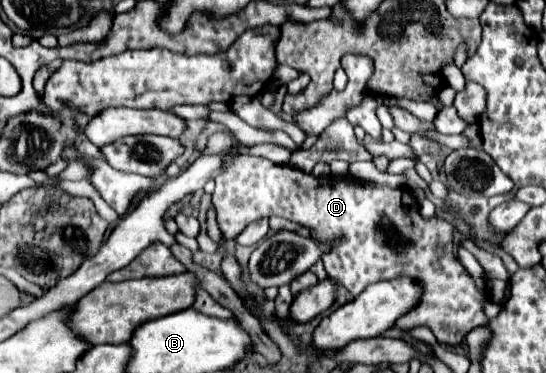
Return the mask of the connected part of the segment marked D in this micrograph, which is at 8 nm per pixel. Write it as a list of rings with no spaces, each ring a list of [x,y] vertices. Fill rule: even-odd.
[[[247,154],[239,156],[239,158],[235,158],[235,160],[227,160],[225,172],[219,174],[219,180],[215,180],[215,182],[217,182],[217,186],[215,186],[215,192],[213,192],[213,208],[215,208],[215,214],[217,214],[219,230],[223,232],[223,238],[225,238],[225,240],[235,240],[235,238],[245,230],[245,226],[247,226],[251,220],[281,216],[281,218],[287,218],[287,220],[291,220],[291,222],[299,222],[299,224],[307,226],[307,228],[311,230],[311,234],[317,234],[312,235],[312,237],[321,242],[335,241],[335,248],[331,248],[330,252],[325,253],[321,259],[323,264],[325,264],[327,276],[329,276],[331,280],[335,280],[337,284],[341,284],[343,288],[347,288],[353,296],[359,296],[369,284],[375,284],[375,282],[381,282],[381,280],[393,280],[393,278],[399,278],[399,276],[407,276],[407,278],[413,278],[415,282],[419,282],[421,288],[423,288],[421,300],[419,300],[419,304],[417,304],[415,308],[411,308],[411,312],[407,312],[405,316],[401,316],[401,318],[397,320],[397,328],[399,328],[399,330],[411,330],[411,328],[415,328],[415,326],[429,326],[429,328],[433,330],[433,334],[437,336],[439,342],[445,342],[445,344],[459,344],[459,342],[463,340],[463,336],[465,336],[469,330],[487,324],[487,316],[483,314],[483,298],[485,298],[485,294],[475,288],[473,278],[471,278],[471,276],[467,274],[467,270],[463,270],[463,266],[453,258],[453,252],[451,252],[451,248],[453,248],[453,228],[451,228],[451,224],[447,224],[447,222],[441,220],[441,218],[423,218],[423,216],[419,214],[419,204],[417,204],[417,200],[413,198],[413,194],[411,194],[409,188],[401,188],[401,190],[395,188],[395,190],[393,190],[393,188],[389,188],[389,186],[379,186],[379,184],[365,182],[365,180],[351,180],[351,182],[349,182],[349,180],[339,180],[339,178],[315,178],[315,176],[305,174],[305,172],[301,172],[301,170],[295,170],[295,168],[291,168],[291,166],[277,166],[277,164],[273,164],[273,162],[265,160],[265,158],[247,156]]]

